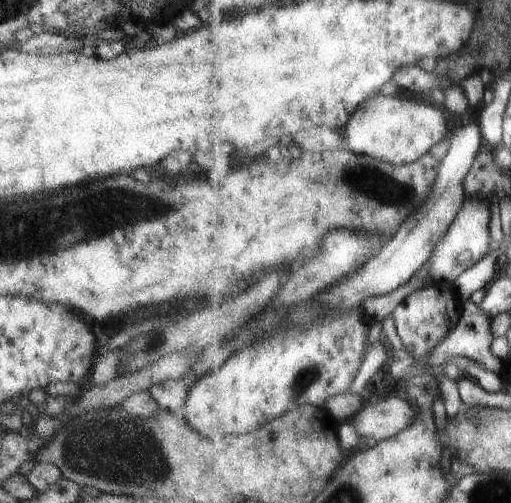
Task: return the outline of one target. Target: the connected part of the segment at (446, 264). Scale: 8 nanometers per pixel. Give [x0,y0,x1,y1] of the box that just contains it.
[431,198,493,282]

